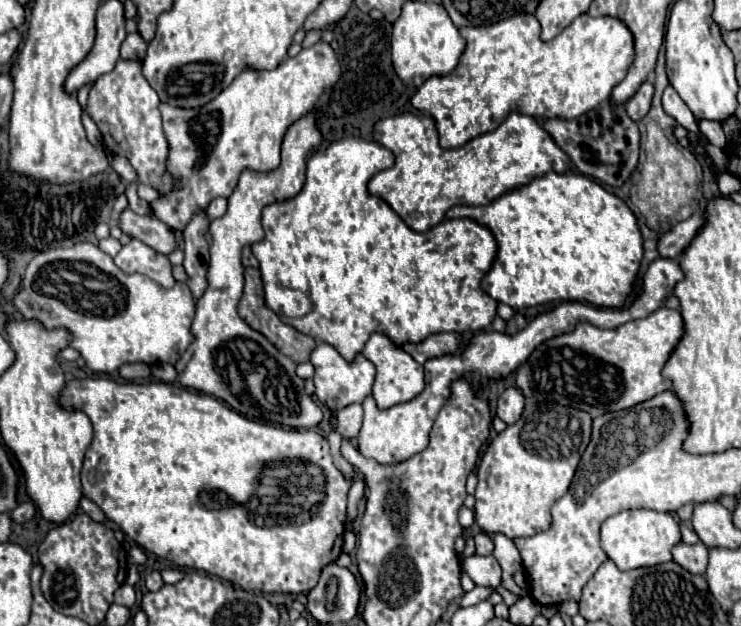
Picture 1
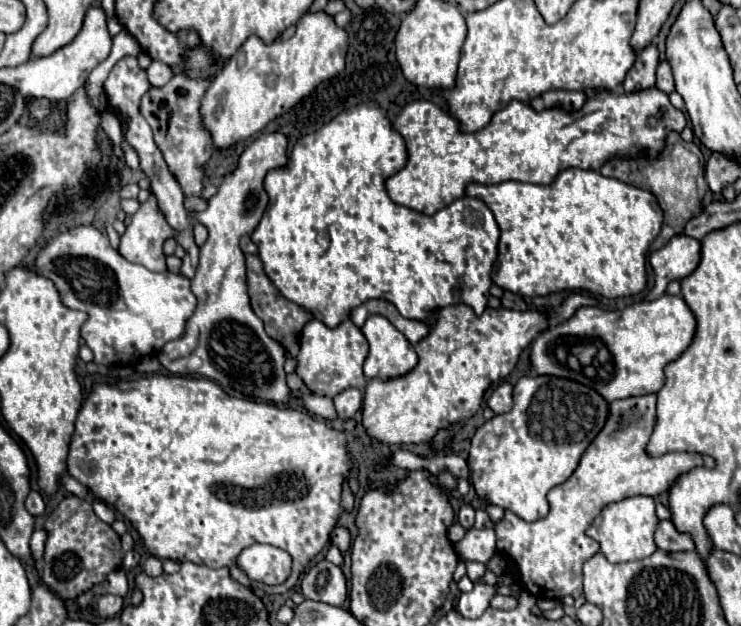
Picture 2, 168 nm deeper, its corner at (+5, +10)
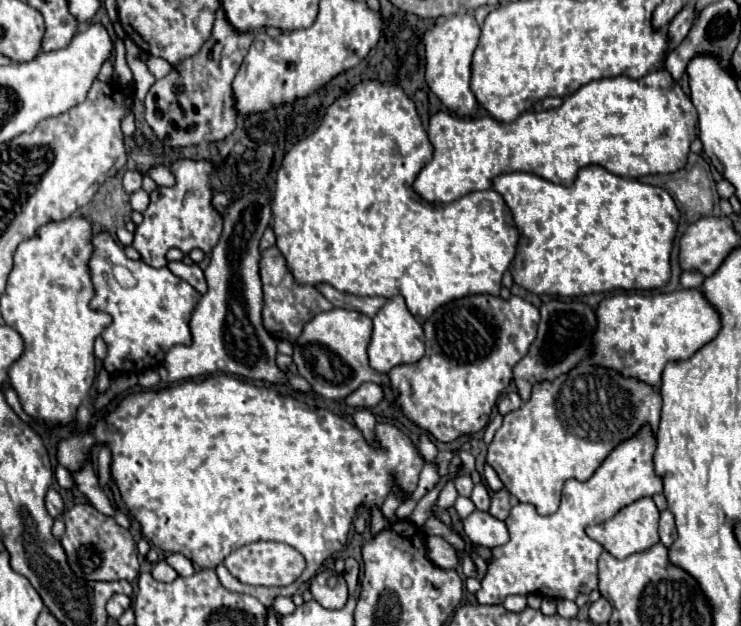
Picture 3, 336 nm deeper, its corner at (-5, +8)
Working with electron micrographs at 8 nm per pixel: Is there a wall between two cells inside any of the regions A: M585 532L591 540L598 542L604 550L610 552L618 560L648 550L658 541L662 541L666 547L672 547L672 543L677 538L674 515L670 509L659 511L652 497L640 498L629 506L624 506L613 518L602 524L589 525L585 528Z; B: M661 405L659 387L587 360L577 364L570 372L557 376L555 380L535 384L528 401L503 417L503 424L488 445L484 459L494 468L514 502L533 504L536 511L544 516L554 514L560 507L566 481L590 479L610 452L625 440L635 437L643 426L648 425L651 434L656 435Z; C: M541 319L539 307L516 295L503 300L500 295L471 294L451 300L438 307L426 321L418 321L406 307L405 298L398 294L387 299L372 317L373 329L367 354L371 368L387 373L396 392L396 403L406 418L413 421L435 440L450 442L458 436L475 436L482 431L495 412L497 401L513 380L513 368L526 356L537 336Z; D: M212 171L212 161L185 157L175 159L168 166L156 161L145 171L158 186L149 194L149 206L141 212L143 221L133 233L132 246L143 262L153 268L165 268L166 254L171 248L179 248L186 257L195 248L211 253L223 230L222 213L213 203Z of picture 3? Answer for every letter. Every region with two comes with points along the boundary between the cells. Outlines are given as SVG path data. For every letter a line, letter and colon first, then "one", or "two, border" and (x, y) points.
A: two, border (660, 511), (658, 514), (658, 536), (660, 540)
B: one
C: two, border (422, 322), (424, 353), (416, 361), (396, 364), (386, 372)
D: two, border (168, 166), (174, 182), (170, 186), (158, 186)

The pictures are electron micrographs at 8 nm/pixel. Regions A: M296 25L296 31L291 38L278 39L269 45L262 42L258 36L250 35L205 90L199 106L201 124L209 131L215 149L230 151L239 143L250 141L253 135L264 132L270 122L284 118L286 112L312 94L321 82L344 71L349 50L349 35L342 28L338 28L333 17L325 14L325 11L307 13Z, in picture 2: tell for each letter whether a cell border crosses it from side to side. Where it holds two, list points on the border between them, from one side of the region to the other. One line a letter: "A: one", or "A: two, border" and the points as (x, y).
A: one

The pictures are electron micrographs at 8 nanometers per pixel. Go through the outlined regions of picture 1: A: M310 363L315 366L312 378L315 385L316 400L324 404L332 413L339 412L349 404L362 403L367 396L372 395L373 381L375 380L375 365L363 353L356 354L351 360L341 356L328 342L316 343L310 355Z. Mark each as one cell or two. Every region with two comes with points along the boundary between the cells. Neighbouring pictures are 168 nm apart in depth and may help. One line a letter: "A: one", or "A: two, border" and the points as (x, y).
A: one

